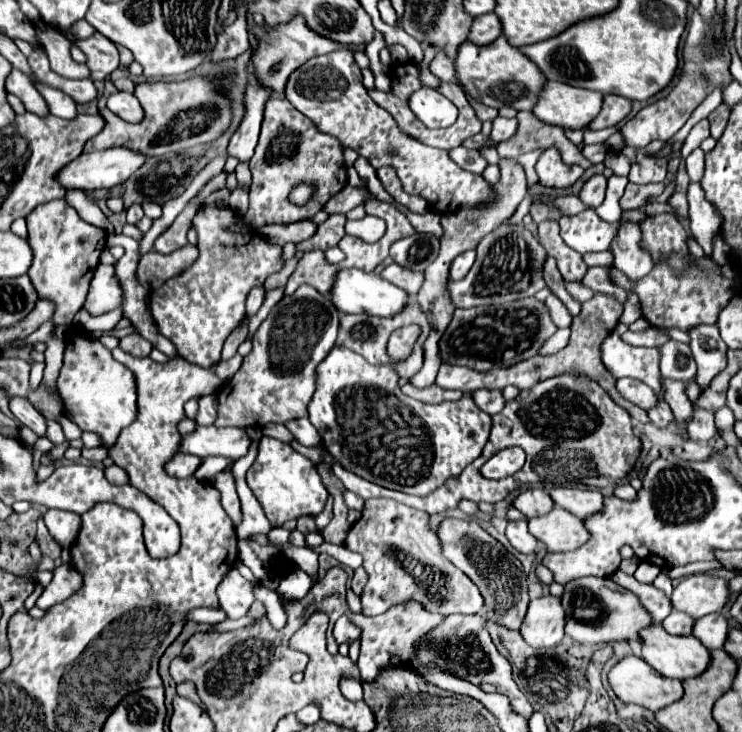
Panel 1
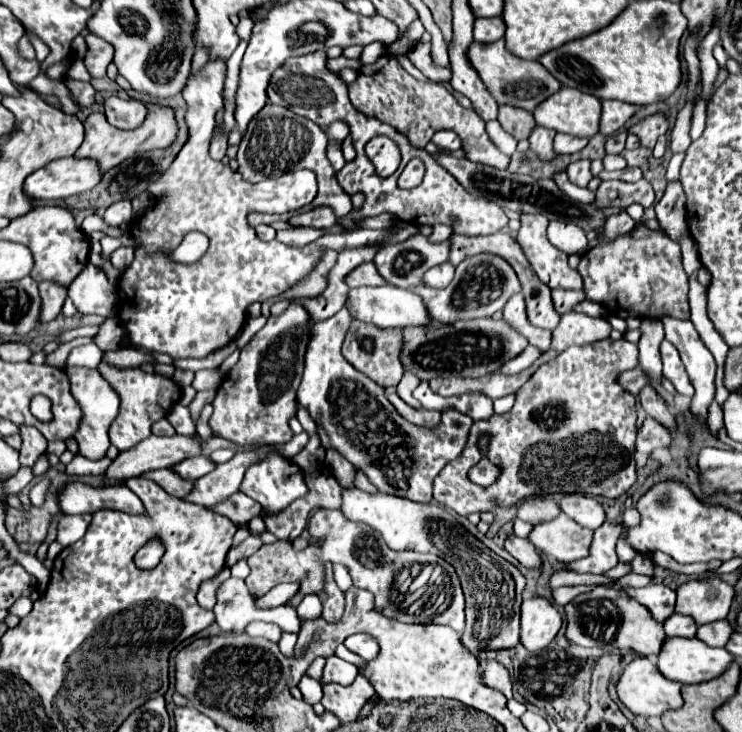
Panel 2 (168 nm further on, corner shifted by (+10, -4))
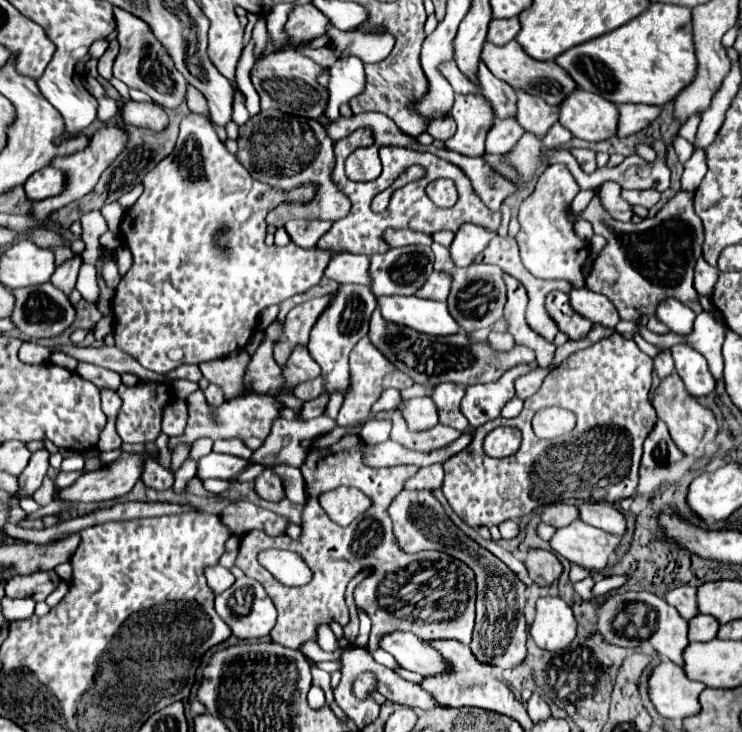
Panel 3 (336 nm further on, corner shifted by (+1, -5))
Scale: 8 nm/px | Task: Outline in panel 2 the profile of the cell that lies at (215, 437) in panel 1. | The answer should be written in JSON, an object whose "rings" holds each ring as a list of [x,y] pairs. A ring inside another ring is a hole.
{"rings":[[[150,435],[148,439],[140,441],[136,447],[128,451],[120,451],[118,457],[104,471],[104,477],[124,483],[152,469],[174,467],[176,463],[194,455],[200,455],[200,443],[194,435],[192,437]]]}

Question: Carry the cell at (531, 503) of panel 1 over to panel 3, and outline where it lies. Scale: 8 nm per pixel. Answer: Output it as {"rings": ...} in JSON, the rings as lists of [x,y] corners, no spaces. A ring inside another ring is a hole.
{"rings":[[[565,502],[549,504],[549,506],[545,506],[543,512],[541,512],[541,520],[543,520],[545,524],[555,526],[555,528],[569,526],[575,518],[577,518],[577,508],[575,508],[573,504],[565,504]]]}

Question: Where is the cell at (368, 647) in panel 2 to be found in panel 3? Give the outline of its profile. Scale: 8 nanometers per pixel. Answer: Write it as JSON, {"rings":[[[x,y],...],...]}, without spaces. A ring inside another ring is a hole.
{"rings":[[[411,632],[385,634],[379,640],[379,648],[389,652],[401,668],[417,672],[421,676],[447,668],[441,656],[437,656],[433,648],[429,648],[425,642],[421,642],[421,638]]]}

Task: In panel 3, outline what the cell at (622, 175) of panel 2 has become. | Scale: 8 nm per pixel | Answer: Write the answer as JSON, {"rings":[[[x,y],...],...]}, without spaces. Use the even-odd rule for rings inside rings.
{"rings":[[[629,156],[625,158],[623,164],[615,166],[615,168],[597,168],[593,174],[585,174],[581,168],[571,170],[571,174],[575,176],[577,184],[585,190],[585,188],[599,188],[603,182],[613,180],[617,182],[621,188],[627,186],[655,186],[655,190],[663,192],[669,186],[669,168],[665,166],[663,158],[657,158],[655,162],[645,162],[637,156]]]}

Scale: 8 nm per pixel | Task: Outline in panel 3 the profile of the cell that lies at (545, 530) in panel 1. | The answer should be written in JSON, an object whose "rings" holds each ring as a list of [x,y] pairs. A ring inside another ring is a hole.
{"rings":[[[575,520],[569,526],[559,528],[549,544],[557,554],[577,566],[587,570],[603,570],[609,556],[615,552],[619,538],[605,530],[593,528],[583,520]]]}

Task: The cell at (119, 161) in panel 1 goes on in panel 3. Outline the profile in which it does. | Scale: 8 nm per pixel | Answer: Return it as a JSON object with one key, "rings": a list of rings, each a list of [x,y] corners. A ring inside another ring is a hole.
{"rings":[[[53,166],[43,168],[41,172],[35,172],[27,182],[25,182],[25,194],[29,200],[45,200],[51,196],[57,196],[63,192],[67,182],[67,176],[63,170],[57,170]]]}

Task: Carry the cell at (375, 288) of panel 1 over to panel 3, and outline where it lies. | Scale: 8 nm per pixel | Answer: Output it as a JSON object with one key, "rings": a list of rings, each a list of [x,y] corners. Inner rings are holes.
{"rings":[[[377,296],[377,308],[385,322],[409,326],[431,336],[447,336],[459,330],[447,304],[419,296]]]}

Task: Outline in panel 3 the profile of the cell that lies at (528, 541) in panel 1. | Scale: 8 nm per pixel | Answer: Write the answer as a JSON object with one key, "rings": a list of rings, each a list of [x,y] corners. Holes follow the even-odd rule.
{"rings":[[[531,548],[525,558],[525,566],[529,570],[529,576],[535,584],[547,586],[555,582],[561,576],[561,562],[553,552],[541,550],[541,548]]]}

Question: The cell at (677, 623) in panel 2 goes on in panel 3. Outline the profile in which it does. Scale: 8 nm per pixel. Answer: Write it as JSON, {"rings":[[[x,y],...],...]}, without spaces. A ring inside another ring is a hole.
{"rings":[[[697,614],[695,618],[689,620],[689,640],[691,642],[707,642],[713,640],[719,630],[719,622],[713,616],[707,614]]]}

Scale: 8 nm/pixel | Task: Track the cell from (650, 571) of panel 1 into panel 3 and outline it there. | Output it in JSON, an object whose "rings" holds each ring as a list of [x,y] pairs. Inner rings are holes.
{"rings":[[[589,576],[589,578],[585,578],[585,580],[581,580],[581,582],[577,582],[577,584],[573,584],[573,586],[577,586],[575,588],[575,592],[583,598],[583,600],[593,600],[595,598],[595,594],[593,594],[593,586],[595,586],[595,582],[593,582],[593,578]]]}

